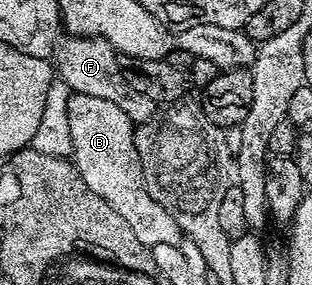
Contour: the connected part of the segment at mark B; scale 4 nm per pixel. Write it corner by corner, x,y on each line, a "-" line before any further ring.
72,94
68,98
68,123
72,141
71,161
77,172
86,180
86,188
102,196
130,224
130,232
142,245
151,248
154,244
174,244
179,246
182,235
174,216
158,204
146,192
142,176
142,164
134,148
132,135
134,124
122,112
122,108
110,104
110,100
98,100
98,96

